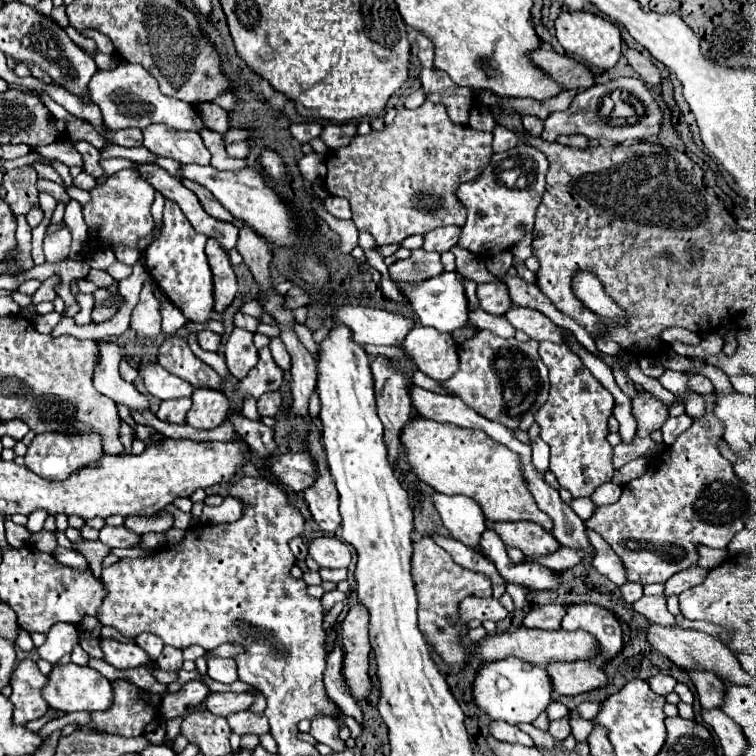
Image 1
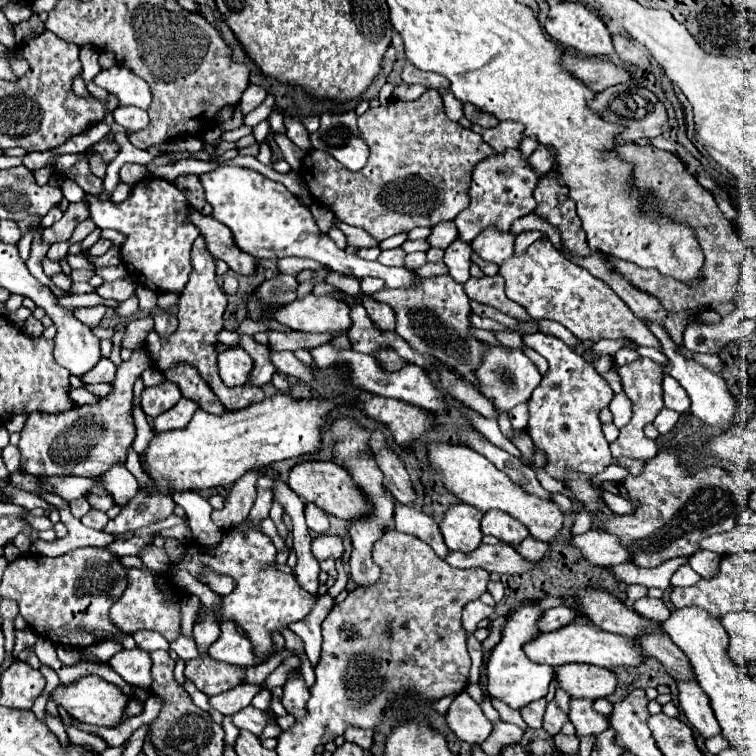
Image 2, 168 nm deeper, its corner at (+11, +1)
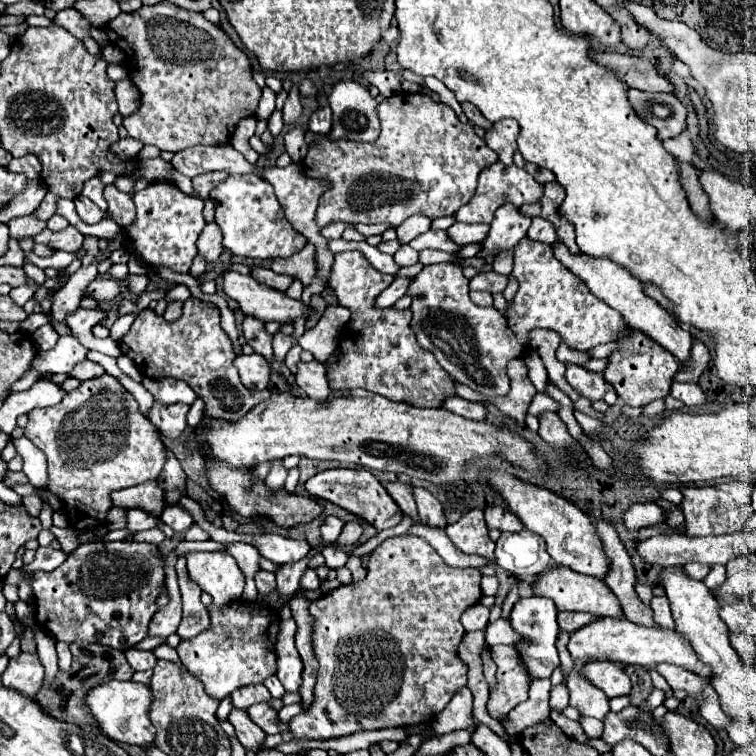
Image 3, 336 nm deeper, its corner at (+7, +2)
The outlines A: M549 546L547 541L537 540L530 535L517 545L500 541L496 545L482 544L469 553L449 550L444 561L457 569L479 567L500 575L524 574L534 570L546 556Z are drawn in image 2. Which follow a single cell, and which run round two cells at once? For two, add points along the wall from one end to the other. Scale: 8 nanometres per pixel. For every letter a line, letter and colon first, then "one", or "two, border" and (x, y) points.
A: two, border (512, 545), (520, 555), (534, 566)

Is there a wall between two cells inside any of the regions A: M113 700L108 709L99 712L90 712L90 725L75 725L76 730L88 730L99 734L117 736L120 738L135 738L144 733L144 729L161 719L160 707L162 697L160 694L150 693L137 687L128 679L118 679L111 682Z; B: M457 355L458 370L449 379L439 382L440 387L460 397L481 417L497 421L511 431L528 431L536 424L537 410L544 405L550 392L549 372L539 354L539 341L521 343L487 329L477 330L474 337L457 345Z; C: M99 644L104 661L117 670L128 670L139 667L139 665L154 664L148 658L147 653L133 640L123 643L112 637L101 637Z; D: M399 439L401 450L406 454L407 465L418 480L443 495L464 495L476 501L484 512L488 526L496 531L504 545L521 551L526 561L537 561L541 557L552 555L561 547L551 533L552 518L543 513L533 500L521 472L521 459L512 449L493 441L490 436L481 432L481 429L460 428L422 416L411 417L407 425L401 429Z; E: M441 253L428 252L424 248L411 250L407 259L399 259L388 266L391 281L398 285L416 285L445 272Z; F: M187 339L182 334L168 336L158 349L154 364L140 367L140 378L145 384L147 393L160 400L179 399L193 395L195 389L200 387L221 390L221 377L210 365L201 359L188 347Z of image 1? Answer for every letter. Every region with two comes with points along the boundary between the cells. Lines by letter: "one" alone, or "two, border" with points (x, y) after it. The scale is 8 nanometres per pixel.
A: one
B: one
C: one
D: two, border (489, 526), (495, 522), (530, 520), (550, 532)
E: one
F: two, border (155, 361), (171, 374), (176, 374), (187, 380), (195, 388)

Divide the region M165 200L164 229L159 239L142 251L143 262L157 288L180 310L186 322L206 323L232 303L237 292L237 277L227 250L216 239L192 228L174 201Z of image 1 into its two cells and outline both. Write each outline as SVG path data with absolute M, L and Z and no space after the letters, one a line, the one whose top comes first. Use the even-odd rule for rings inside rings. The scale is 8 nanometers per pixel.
M165 199L163 231L157 241L143 252L143 262L149 276L167 299L180 310L187 321L206 323L215 316L215 289L205 246L209 237L192 228L182 209Z
M207 239L205 253L213 275L215 312L220 314L234 300L237 292L237 277L227 250L224 250L216 239Z

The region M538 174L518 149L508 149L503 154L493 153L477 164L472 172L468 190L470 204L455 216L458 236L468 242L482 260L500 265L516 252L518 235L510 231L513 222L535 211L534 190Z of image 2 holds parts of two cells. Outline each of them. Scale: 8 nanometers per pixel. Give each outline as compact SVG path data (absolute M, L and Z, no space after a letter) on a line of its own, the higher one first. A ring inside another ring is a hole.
M508 149L503 154L493 153L479 162L473 169L468 190L470 204L454 219L459 239L470 244L488 227L496 227L502 232L510 231L515 220L535 211L534 190L537 184L538 174L527 164L526 157L518 149Z
M488 227L469 245L482 260L500 265L516 252L517 239L518 235L512 231L502 232L496 227Z

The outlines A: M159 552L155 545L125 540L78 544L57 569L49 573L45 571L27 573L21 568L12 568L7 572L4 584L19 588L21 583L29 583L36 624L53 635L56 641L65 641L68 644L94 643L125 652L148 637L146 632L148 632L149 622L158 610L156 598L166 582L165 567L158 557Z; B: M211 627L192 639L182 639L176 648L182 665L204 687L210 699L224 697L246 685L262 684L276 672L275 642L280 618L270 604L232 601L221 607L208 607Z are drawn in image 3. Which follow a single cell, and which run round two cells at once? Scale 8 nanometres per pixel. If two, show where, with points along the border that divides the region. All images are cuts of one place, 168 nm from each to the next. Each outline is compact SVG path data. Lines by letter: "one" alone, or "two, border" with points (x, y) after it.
A: one
B: one

